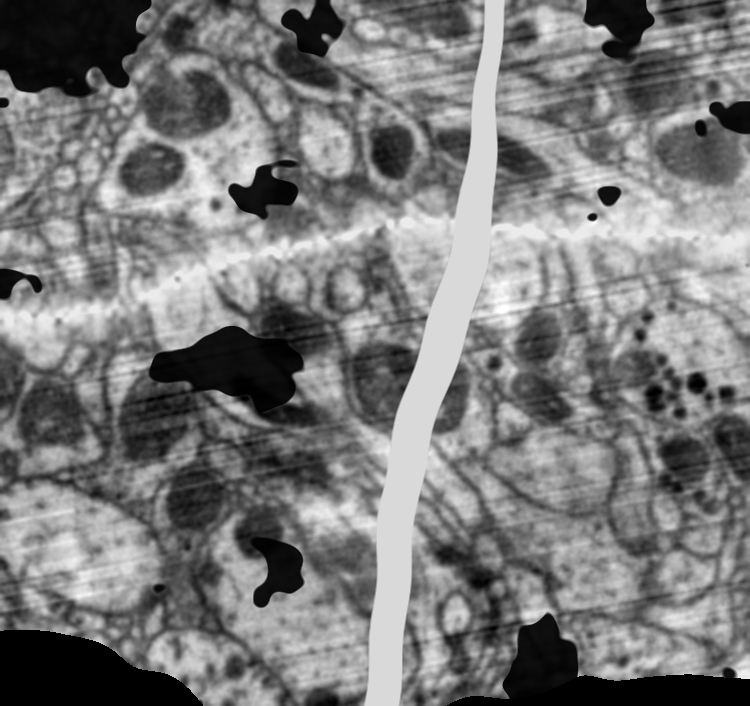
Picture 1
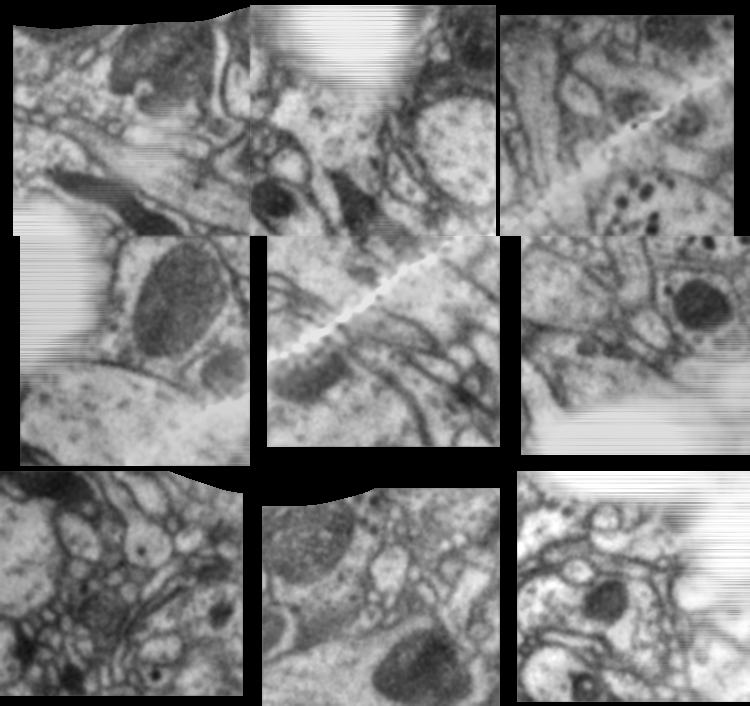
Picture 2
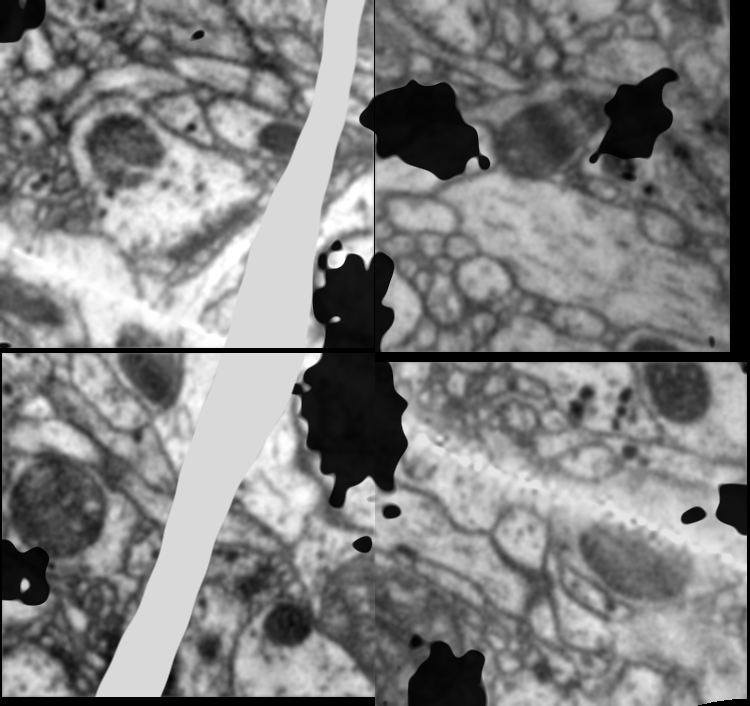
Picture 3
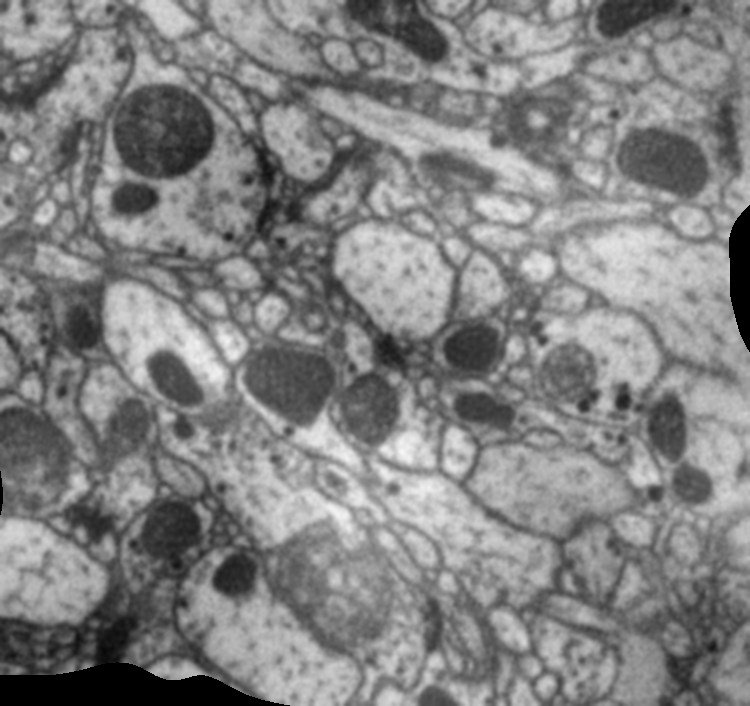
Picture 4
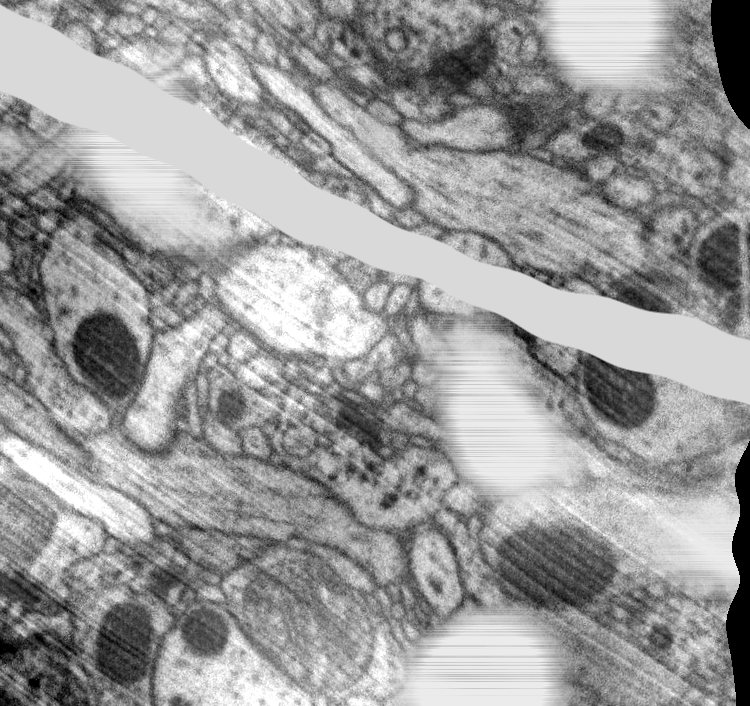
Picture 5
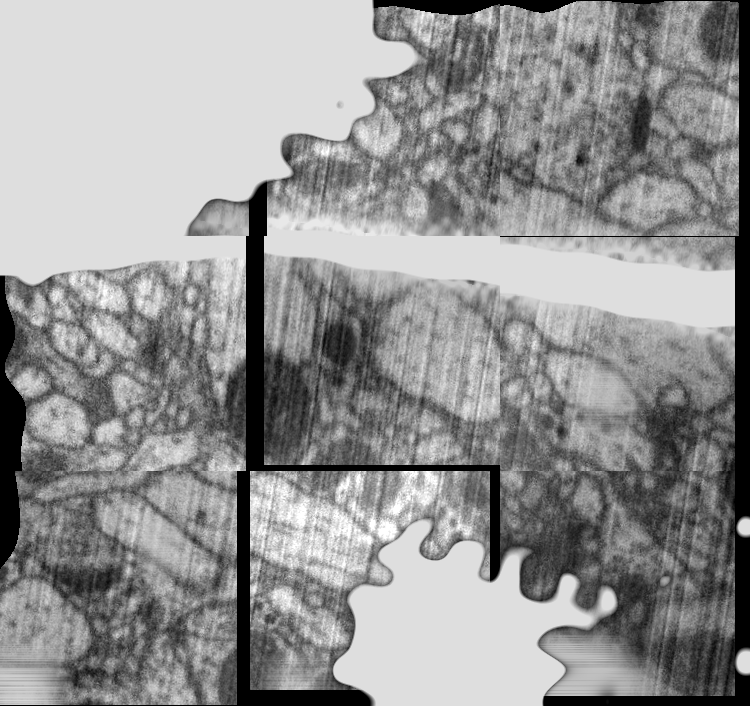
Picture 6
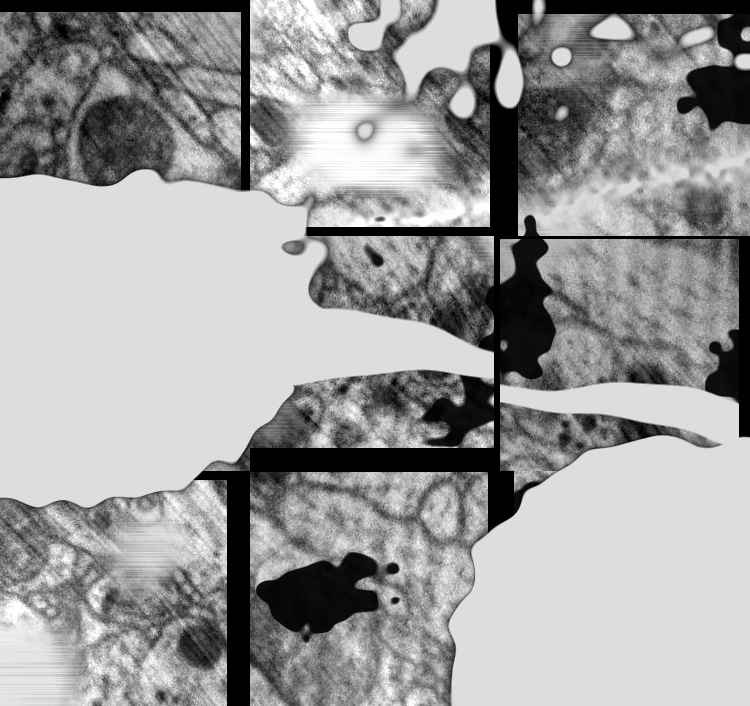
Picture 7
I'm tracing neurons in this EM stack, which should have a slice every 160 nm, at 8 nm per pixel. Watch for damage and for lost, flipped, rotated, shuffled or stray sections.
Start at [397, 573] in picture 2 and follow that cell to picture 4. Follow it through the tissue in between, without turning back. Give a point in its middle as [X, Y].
[564, 3]

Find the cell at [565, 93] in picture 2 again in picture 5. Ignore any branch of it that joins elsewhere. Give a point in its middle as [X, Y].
[348, 151]

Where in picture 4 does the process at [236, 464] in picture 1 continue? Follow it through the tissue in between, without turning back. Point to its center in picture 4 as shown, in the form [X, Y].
[184, 480]

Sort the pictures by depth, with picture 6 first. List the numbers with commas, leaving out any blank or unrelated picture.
6, 5, 3, 7, 4, 1, 2

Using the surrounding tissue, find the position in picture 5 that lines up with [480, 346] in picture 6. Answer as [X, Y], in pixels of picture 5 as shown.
[299, 281]

